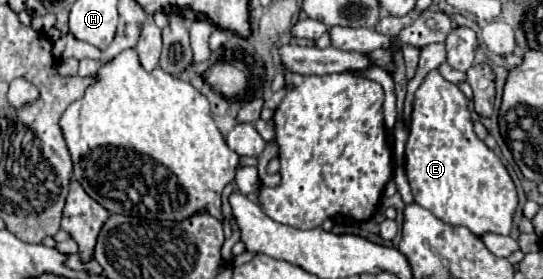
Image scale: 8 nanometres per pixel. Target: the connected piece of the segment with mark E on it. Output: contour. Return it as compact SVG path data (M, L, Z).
M430 70L414 94L414 112L410 122L410 136L406 142L406 176L414 194L414 202L430 210L436 218L452 226L466 226L472 234L500 234L508 236L512 230L512 218L518 206L516 186L500 162L500 158L476 136L468 110L468 100L462 90L440 76L438 70Z

